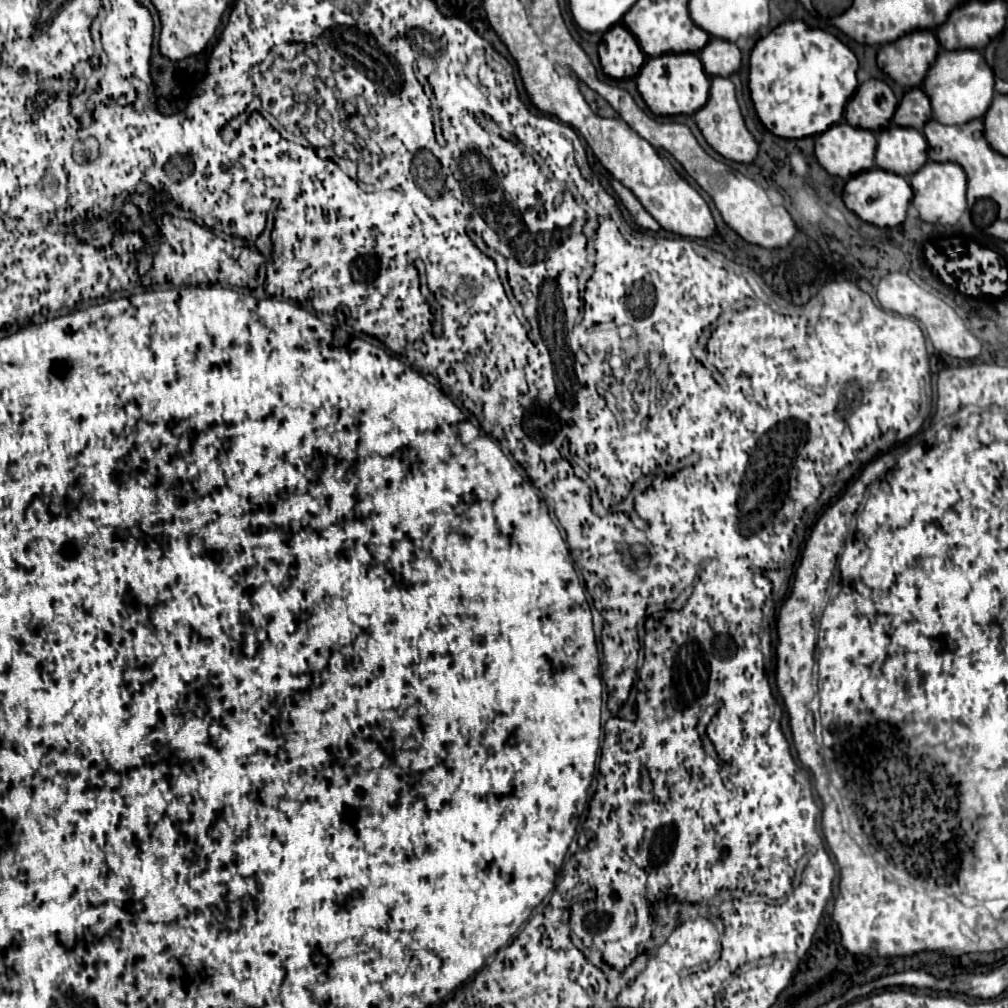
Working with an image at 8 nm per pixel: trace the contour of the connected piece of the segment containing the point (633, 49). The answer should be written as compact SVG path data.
M616 24L602 36L598 54L604 74L616 80L634 78L646 62L646 56L638 48L632 32L626 30L622 24Z

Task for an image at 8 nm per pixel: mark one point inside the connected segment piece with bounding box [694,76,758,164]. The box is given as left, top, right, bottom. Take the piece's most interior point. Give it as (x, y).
(721, 122)

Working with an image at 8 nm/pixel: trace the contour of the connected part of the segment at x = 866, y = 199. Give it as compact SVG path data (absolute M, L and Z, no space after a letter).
M872 168L868 172L860 172L858 176L852 176L844 188L844 204L864 222L880 226L880 228L894 228L902 224L912 196L914 196L912 188L902 176L880 170L880 168Z

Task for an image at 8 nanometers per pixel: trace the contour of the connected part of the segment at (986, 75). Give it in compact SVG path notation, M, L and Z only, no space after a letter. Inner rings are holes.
M978 50L938 52L938 60L926 74L922 90L930 96L932 114L940 124L966 124L966 120L982 118L994 96L994 76Z

